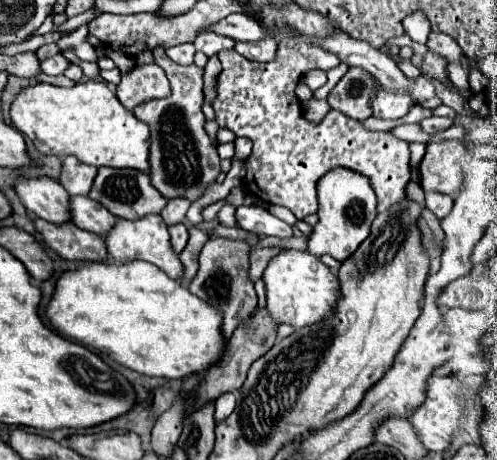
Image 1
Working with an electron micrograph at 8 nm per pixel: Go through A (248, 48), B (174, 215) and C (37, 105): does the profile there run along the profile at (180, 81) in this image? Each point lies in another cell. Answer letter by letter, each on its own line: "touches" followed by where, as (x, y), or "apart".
A: apart
B: touches (181, 197)
C: touches (150, 137)

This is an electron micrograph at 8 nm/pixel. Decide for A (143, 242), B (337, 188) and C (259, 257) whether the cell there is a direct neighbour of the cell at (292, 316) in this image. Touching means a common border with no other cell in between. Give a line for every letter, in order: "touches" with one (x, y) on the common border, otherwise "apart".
A: apart
B: touches (312, 254)
C: touches (270, 261)

